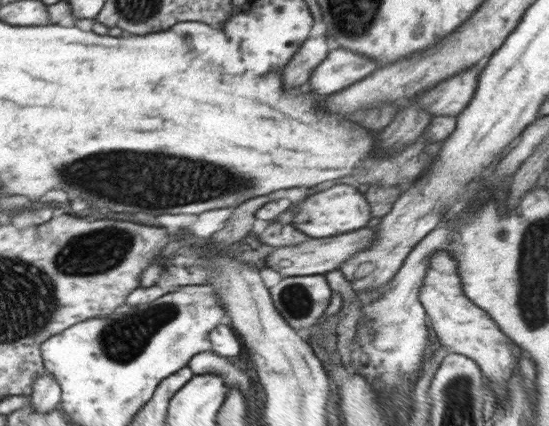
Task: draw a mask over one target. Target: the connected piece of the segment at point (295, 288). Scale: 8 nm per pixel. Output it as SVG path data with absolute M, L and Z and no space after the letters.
M325 275L284 277L270 288L277 312L296 331L317 325L332 294Z

